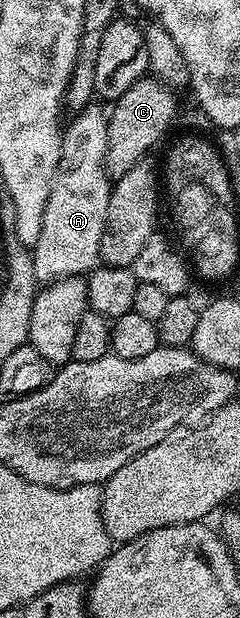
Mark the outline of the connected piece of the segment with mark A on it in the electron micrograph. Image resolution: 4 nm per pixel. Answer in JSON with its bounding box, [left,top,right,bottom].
[32,103,112,283]

